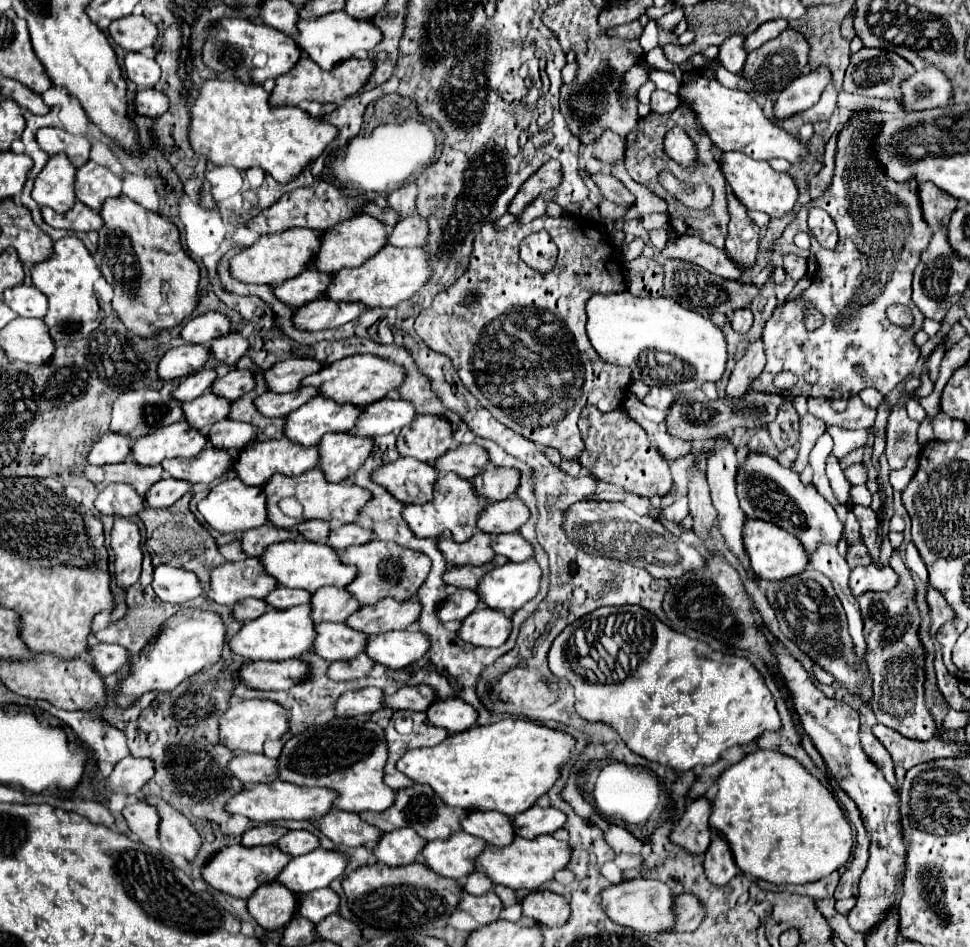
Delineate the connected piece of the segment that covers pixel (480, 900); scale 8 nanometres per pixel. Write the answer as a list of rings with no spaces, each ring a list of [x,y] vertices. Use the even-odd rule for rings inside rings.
[[[494,891],[480,895],[480,897],[470,895],[470,893],[462,893],[458,909],[468,911],[476,919],[478,925],[488,925],[488,923],[494,923],[496,919],[500,919],[502,901]]]

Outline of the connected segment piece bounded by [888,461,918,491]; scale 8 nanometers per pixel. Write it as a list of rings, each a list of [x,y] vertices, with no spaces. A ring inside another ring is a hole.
[[[910,461],[910,463],[908,463],[908,467],[892,469],[892,471],[890,471],[890,477],[888,477],[888,481],[890,481],[892,489],[894,489],[894,491],[902,491],[902,489],[910,483],[912,475],[916,473],[916,469],[918,469],[916,461]]]

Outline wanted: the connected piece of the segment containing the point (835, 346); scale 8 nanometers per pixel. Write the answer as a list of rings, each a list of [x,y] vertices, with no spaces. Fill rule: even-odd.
[[[854,111],[850,115],[850,119],[844,121],[842,131],[838,133],[838,151],[834,157],[836,169],[834,169],[834,177],[832,177],[830,187],[826,189],[826,193],[822,197],[804,205],[798,211],[796,219],[784,229],[782,237],[772,245],[772,251],[780,253],[780,255],[786,255],[786,253],[814,255],[818,259],[818,265],[820,265],[818,283],[810,285],[806,289],[804,297],[810,299],[816,305],[816,309],[822,311],[824,325],[816,331],[806,331],[802,325],[800,303],[784,305],[784,311],[780,311],[782,305],[778,305],[776,311],[772,313],[772,317],[764,325],[764,333],[762,333],[764,339],[762,341],[764,341],[764,351],[766,351],[766,367],[760,373],[760,377],[752,383],[754,391],[776,393],[776,389],[772,385],[774,375],[782,369],[790,369],[798,375],[798,383],[792,389],[794,395],[824,397],[828,401],[834,401],[834,399],[850,399],[866,387],[874,387],[874,389],[888,395],[900,381],[906,379],[906,375],[916,365],[918,347],[912,343],[912,337],[922,327],[924,315],[914,307],[914,303],[910,299],[910,295],[912,295],[912,273],[914,273],[916,263],[920,261],[922,249],[928,245],[928,241],[932,237],[932,227],[924,219],[916,181],[904,181],[904,185],[900,185],[898,181],[892,181],[884,173],[884,167],[880,165],[880,161],[876,161],[874,147],[876,147],[876,133],[880,133],[880,123],[882,121],[870,117],[870,111]],[[812,207],[822,207],[832,217],[832,221],[836,223],[838,235],[840,235],[840,243],[838,243],[836,251],[824,251],[824,247],[820,247],[820,243],[814,243],[814,237],[812,237],[812,245],[808,251],[800,251],[794,245],[794,235],[798,231],[810,233],[806,217],[808,217],[808,211]],[[892,303],[902,303],[914,311],[914,323],[910,327],[896,327],[886,319],[884,311]],[[812,369],[818,371],[820,377],[816,383],[810,385],[810,383],[806,383],[804,373],[812,371]]]

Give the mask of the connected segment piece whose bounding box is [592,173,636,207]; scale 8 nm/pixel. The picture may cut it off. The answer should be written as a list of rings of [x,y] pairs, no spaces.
[[[598,173],[592,179],[600,187],[604,199],[608,199],[612,203],[618,203],[622,207],[632,207],[636,203],[636,197],[614,175],[610,175],[610,173]]]

